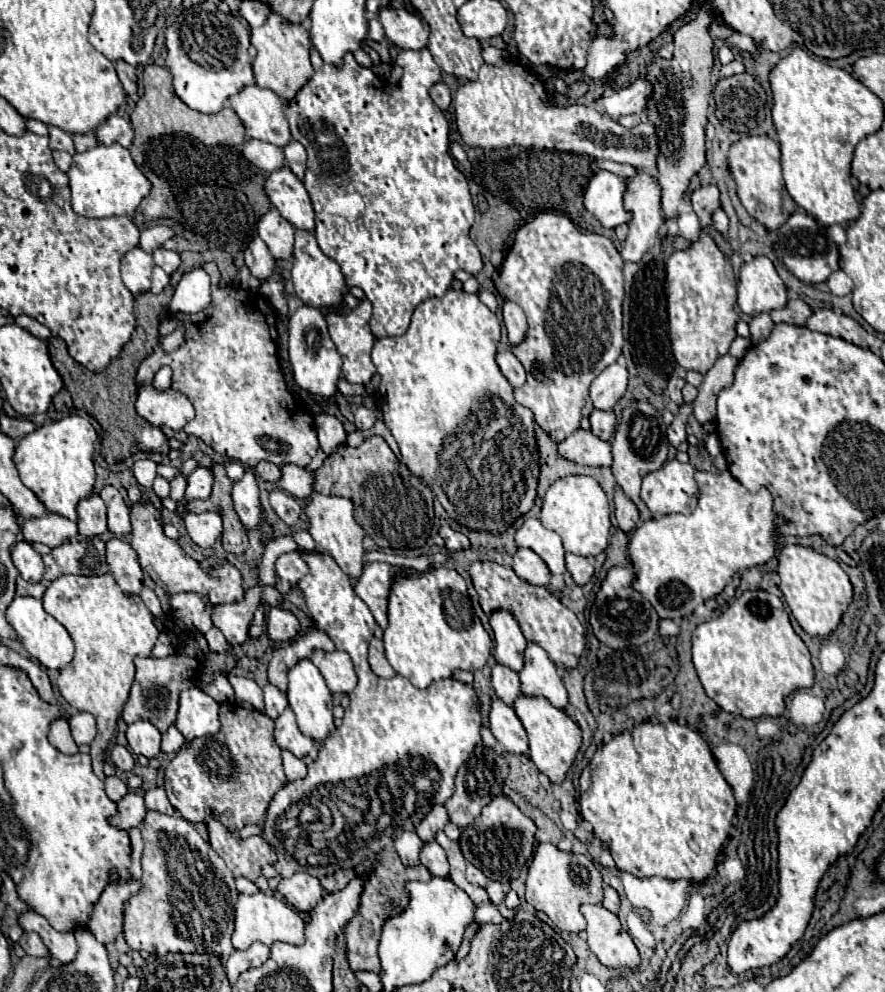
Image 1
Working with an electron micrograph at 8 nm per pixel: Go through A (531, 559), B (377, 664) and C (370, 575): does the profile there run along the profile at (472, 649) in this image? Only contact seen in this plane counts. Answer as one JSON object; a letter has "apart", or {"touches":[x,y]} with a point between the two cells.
{"A":"apart","B":{"touches":[386,657]},"C":{"touches":[390,591]}}

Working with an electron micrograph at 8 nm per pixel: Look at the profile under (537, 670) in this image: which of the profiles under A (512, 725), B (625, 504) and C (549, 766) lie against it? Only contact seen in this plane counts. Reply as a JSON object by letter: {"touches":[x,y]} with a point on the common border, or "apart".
{"A":"apart","B":"apart","C":{"touches":[544,698]}}

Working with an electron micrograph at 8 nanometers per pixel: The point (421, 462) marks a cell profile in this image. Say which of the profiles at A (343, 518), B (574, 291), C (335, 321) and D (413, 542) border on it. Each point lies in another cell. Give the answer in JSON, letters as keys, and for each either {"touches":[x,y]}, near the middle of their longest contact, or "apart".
{"A":"apart","B":{"touches":[524,406]},"C":{"touches":[371,356]},"D":{"touches":[425,484]}}

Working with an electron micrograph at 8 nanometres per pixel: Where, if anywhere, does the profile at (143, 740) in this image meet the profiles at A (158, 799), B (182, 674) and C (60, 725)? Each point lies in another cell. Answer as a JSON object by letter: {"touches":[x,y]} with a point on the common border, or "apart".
{"A":"apart","B":{"touches":[150,722]},"C":"apart"}

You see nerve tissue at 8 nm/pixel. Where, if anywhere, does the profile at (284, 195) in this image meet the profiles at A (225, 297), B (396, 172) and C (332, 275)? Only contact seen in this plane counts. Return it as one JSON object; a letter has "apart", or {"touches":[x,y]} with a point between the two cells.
{"A":"apart","B":{"touches":[311,204]},"C":{"touches":[304,230]}}

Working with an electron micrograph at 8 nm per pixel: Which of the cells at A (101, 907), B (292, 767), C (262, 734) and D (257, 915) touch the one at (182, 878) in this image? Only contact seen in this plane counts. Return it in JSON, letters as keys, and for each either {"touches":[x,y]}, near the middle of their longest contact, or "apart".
{"A":{"touches":[123,907]},"B":"apart","C":{"touches":[185,818]},"D":{"touches":[234,923]}}

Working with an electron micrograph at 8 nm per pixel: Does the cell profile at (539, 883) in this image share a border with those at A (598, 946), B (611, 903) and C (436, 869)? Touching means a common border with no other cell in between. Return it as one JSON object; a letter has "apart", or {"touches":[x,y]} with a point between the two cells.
{"A":{"touches":[582,913]},"B":{"touches":[603,894]},"C":"apart"}

